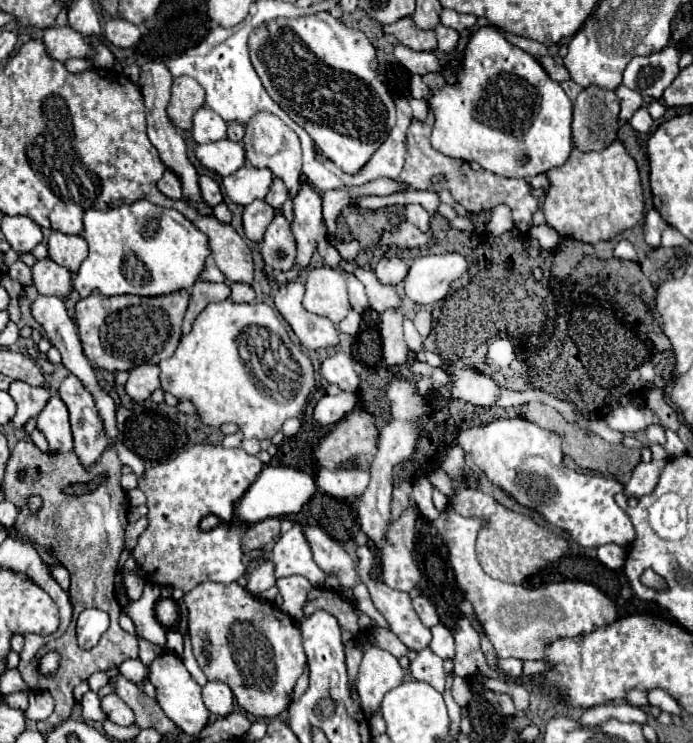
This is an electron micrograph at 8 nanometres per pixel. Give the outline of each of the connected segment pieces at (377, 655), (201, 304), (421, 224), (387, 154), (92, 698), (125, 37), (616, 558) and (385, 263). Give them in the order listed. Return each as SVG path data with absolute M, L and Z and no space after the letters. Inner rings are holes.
M370 647L358 669L356 689L360 693L360 705L364 711L378 711L382 697L404 681L404 671L394 655L384 649Z
M196 281L194 287L190 289L190 307L186 311L184 317L184 325L182 325L182 333L190 333L194 319L198 317L198 313L214 301L224 301L230 297L230 285L228 283L210 283L210 281Z
M406 205L406 221L422 229L424 233L430 229L430 213L420 205Z
M398 103L398 121L386 141L376 149L374 157L370 157L370 161L354 175L338 171L338 177L344 181L344 185L364 185L378 177L398 179L406 159L406 131L410 123L412 115L408 103Z
M89 690L80 702L82 708L82 715L86 721L104 721L106 713L100 707L100 699L98 695Z
M110 19L104 27L104 35L116 47L134 47L142 33L140 33L140 27L130 25L130 21Z
M602 545L598 547L598 559L608 567L608 569L620 569L624 565L626 551L622 551L618 545Z
M380 259L374 273L382 285L398 285L406 277L408 265L402 259Z

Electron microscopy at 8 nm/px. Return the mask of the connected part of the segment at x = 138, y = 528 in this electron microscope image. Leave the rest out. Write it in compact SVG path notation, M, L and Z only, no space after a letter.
M140 519L140 521L130 523L130 525L126 527L126 547L128 547L128 549L132 549L132 547L136 545L136 539L138 539L138 535L144 531L144 527L146 527L146 519Z

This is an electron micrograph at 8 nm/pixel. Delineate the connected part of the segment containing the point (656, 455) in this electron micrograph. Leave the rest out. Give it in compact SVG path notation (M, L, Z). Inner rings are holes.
M650 445L650 449L652 449L652 461L650 463L640 461L636 465L636 469L632 471L632 477L626 485L626 495L628 497L632 497L632 495L642 497L642 495L652 493L664 465L668 463L668 453L664 451L662 445ZM664 455L666 455L666 461L664 461Z

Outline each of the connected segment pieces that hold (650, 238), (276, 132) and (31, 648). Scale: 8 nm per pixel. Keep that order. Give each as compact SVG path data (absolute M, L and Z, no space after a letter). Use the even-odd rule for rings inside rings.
M656 209L648 211L646 223L644 223L644 237L646 237L646 243L650 247L658 247L660 245L660 233L662 233L664 227L666 227L666 221L660 217L660 213Z
M258 113L252 117L252 121L246 125L246 137L244 137L244 149L248 161L258 169L270 169L276 179L282 179L284 185L290 189L290 197L298 193L302 181L302 149L298 135L276 115L272 113Z
M26 633L26 635L24 635L24 647L22 647L20 659L22 659L22 661L32 661L34 655L38 653L38 649L40 649L48 639L50 639L50 637L42 637L42 635L36 635L36 633Z

